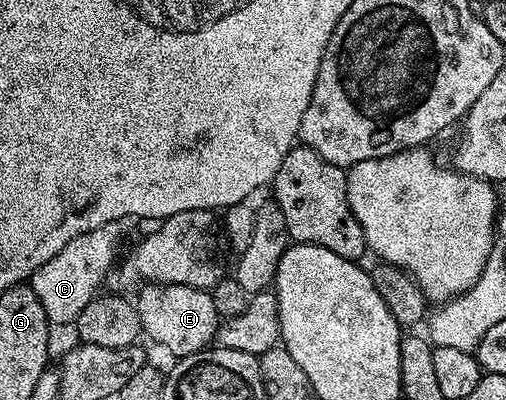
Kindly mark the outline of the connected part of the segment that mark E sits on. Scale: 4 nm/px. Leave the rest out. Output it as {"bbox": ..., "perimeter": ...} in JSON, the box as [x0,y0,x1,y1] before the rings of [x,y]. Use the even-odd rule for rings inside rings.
{"bbox":[134,283,221,357],"perimeter":[[[176,283],[140,287],[143,288],[139,291],[139,299],[134,300],[134,305],[141,317],[143,335],[160,343],[169,354],[174,357],[192,355],[204,350],[216,338],[221,316],[213,309],[210,290]]]}

